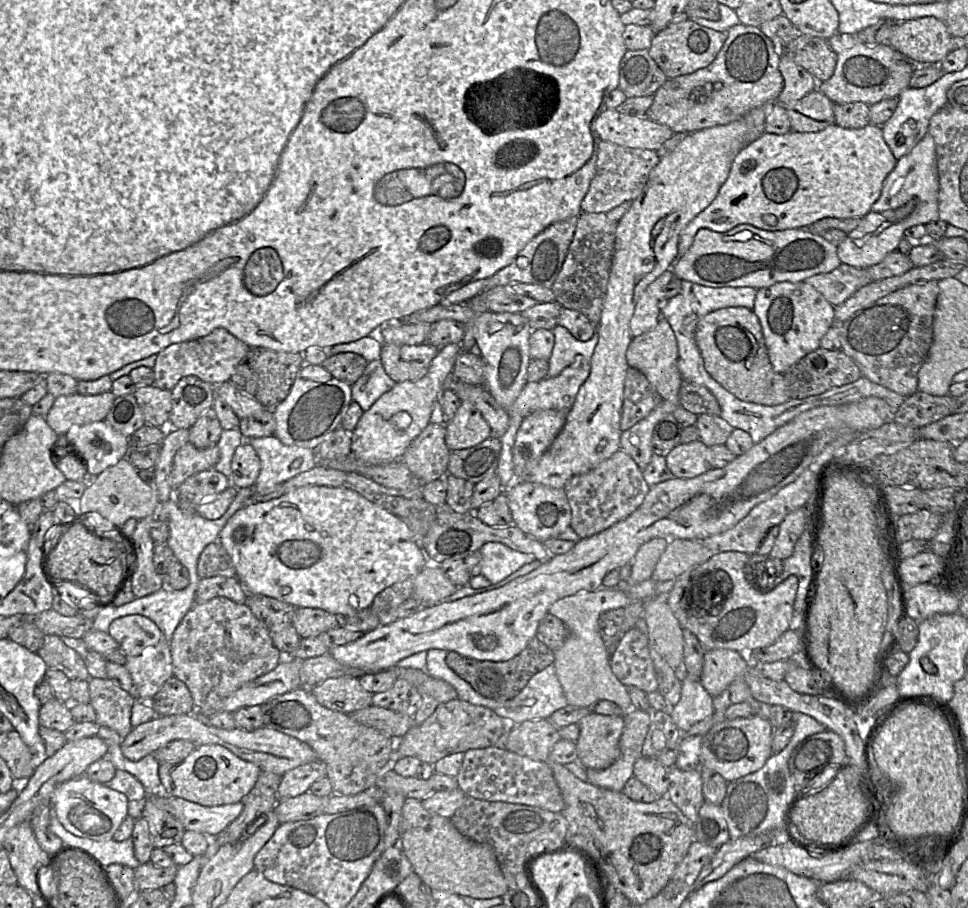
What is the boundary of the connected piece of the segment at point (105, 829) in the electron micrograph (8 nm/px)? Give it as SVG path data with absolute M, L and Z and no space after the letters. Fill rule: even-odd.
M85 775L73 778L56 787L50 805L60 823L70 833L91 840L109 840L123 820L131 815L141 817L138 805L133 805L127 797L106 786L90 780Z

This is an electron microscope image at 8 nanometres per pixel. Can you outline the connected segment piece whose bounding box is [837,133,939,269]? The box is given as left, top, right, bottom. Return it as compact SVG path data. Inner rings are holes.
M926 133L909 153L897 161L885 178L881 194L870 211L837 245L837 255L841 263L862 269L878 264L888 253L897 249L906 229L939 220L938 190L935 142L933 137Z

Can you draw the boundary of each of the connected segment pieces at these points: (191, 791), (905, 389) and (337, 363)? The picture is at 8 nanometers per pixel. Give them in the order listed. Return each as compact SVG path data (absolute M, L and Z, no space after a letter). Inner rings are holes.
M217 744L196 746L183 760L160 762L158 770L165 795L207 807L241 802L252 790L261 772L256 764L241 759Z
M938 281L909 285L855 312L841 325L842 351L859 366L863 377L904 397L918 391L918 373L933 342Z
M354 352L329 355L322 366L335 378L352 385L363 374L368 361Z

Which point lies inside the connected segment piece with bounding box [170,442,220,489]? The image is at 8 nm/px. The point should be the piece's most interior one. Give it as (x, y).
(188, 460)

